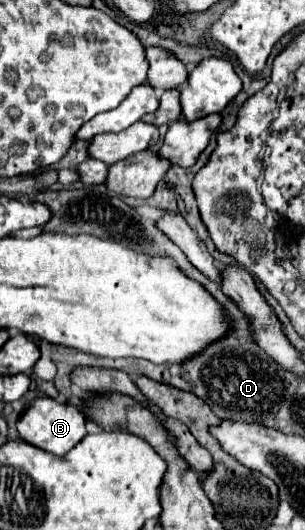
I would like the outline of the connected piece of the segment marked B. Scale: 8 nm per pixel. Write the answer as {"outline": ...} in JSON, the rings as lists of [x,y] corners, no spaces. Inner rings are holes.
{"outline":[[[39,396],[29,402],[25,416],[21,414],[21,418],[17,420],[17,430],[25,442],[39,446],[55,456],[67,454],[67,450],[71,450],[87,434],[85,416],[79,412],[77,406],[73,406],[71,402],[59,402],[59,400],[47,398],[47,396]]]}

